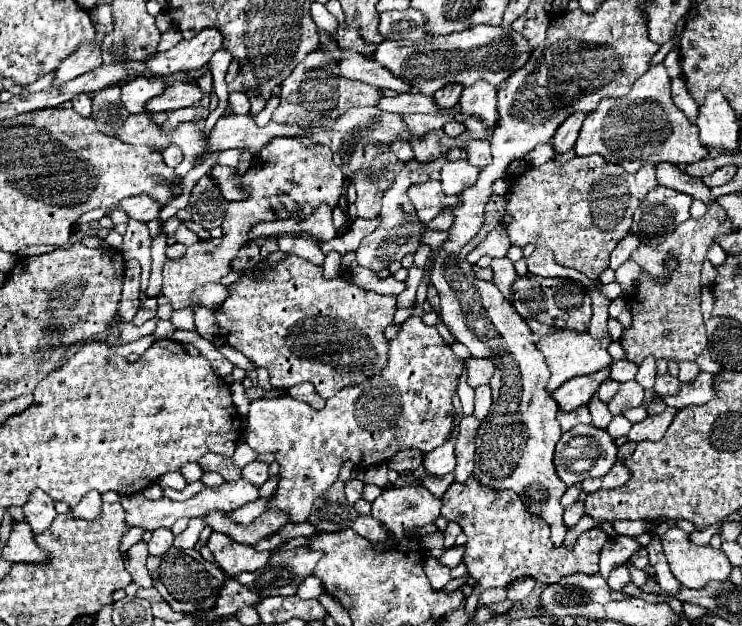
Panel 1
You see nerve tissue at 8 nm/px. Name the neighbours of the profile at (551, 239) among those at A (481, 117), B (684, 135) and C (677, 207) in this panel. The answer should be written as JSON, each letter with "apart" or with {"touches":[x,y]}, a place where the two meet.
{"A":"apart","B":{"touches":[614,162]},"C":{"touches":[638,206]}}

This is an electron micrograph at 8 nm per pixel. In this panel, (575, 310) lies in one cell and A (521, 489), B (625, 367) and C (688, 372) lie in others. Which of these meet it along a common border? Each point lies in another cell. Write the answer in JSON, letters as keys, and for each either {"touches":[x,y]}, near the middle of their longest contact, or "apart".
{"A":{"touches":[517,312]},"B":"apart","C":"apart"}

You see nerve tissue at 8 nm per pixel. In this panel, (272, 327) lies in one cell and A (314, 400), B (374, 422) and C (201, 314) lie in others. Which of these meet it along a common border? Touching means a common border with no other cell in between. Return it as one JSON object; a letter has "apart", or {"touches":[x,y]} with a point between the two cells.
{"A":{"touches":[313,387]},"B":{"touches":[366,379]},"C":{"touches":[215,322]}}

